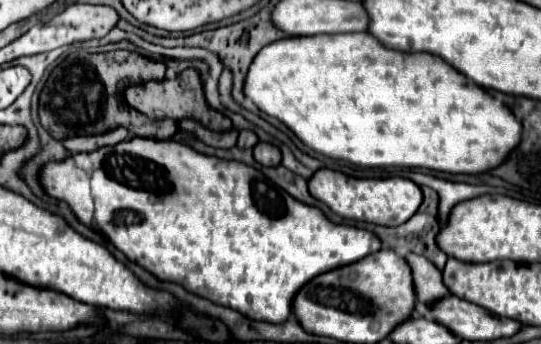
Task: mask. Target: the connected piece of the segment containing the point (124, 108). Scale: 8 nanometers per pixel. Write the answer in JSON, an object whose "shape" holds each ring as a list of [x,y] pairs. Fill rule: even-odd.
{"shape":[[[109,51],[97,55],[79,57],[77,53],[69,55],[67,61],[59,63],[47,85],[41,91],[39,117],[41,125],[51,133],[53,139],[67,139],[77,135],[103,135],[117,127],[125,127],[135,137],[145,139],[171,139],[177,133],[177,123],[171,119],[153,121],[125,101],[125,87],[139,85],[151,79],[165,77],[165,63],[147,59],[131,51]]]}

